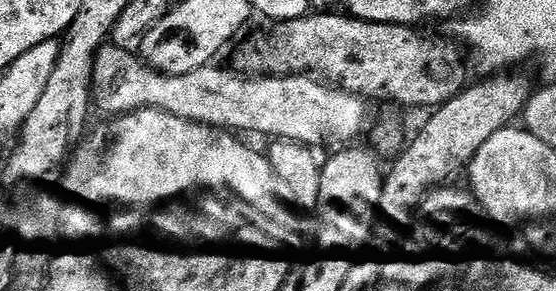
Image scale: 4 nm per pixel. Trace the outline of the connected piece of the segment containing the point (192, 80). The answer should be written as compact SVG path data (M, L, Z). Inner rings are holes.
M114 45L100 47L95 55L91 73L93 99L103 111L112 111L118 117L128 111L139 111L142 107L157 107L167 113L173 113L182 119L194 123L206 123L209 127L226 129L232 133L239 131L260 131L263 135L275 135L276 140L301 143L312 149L319 149L322 143L347 145L359 134L366 132L367 123L366 98L343 91L310 73L306 75L245 75L230 66L215 67L208 65L193 69L191 73L166 75L164 71L154 71L134 50Z

